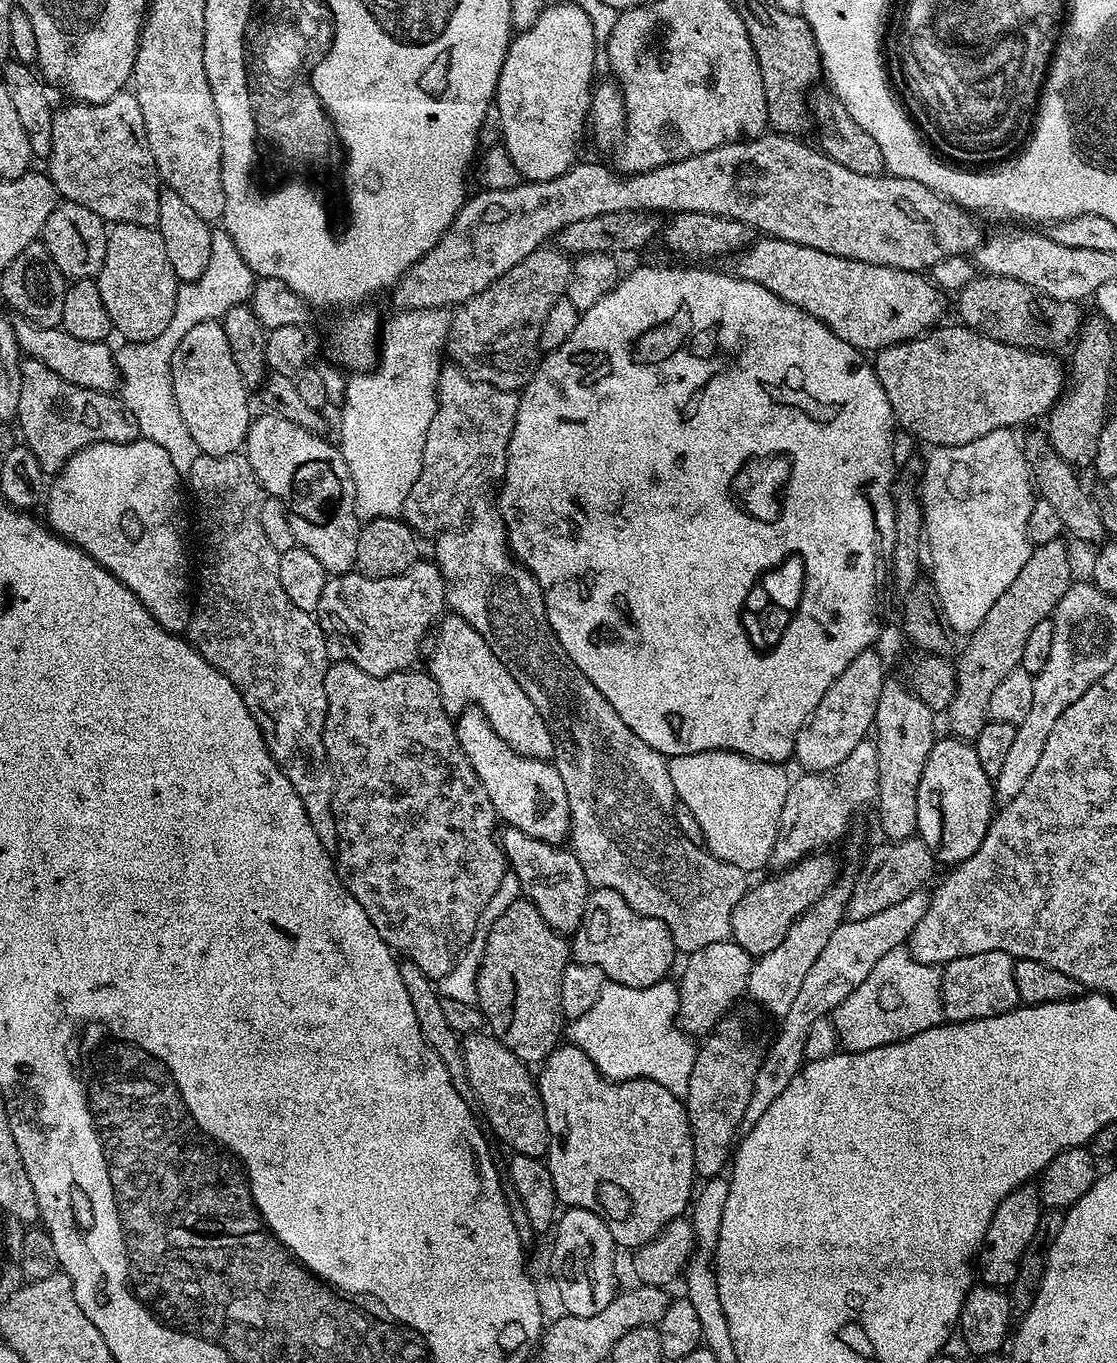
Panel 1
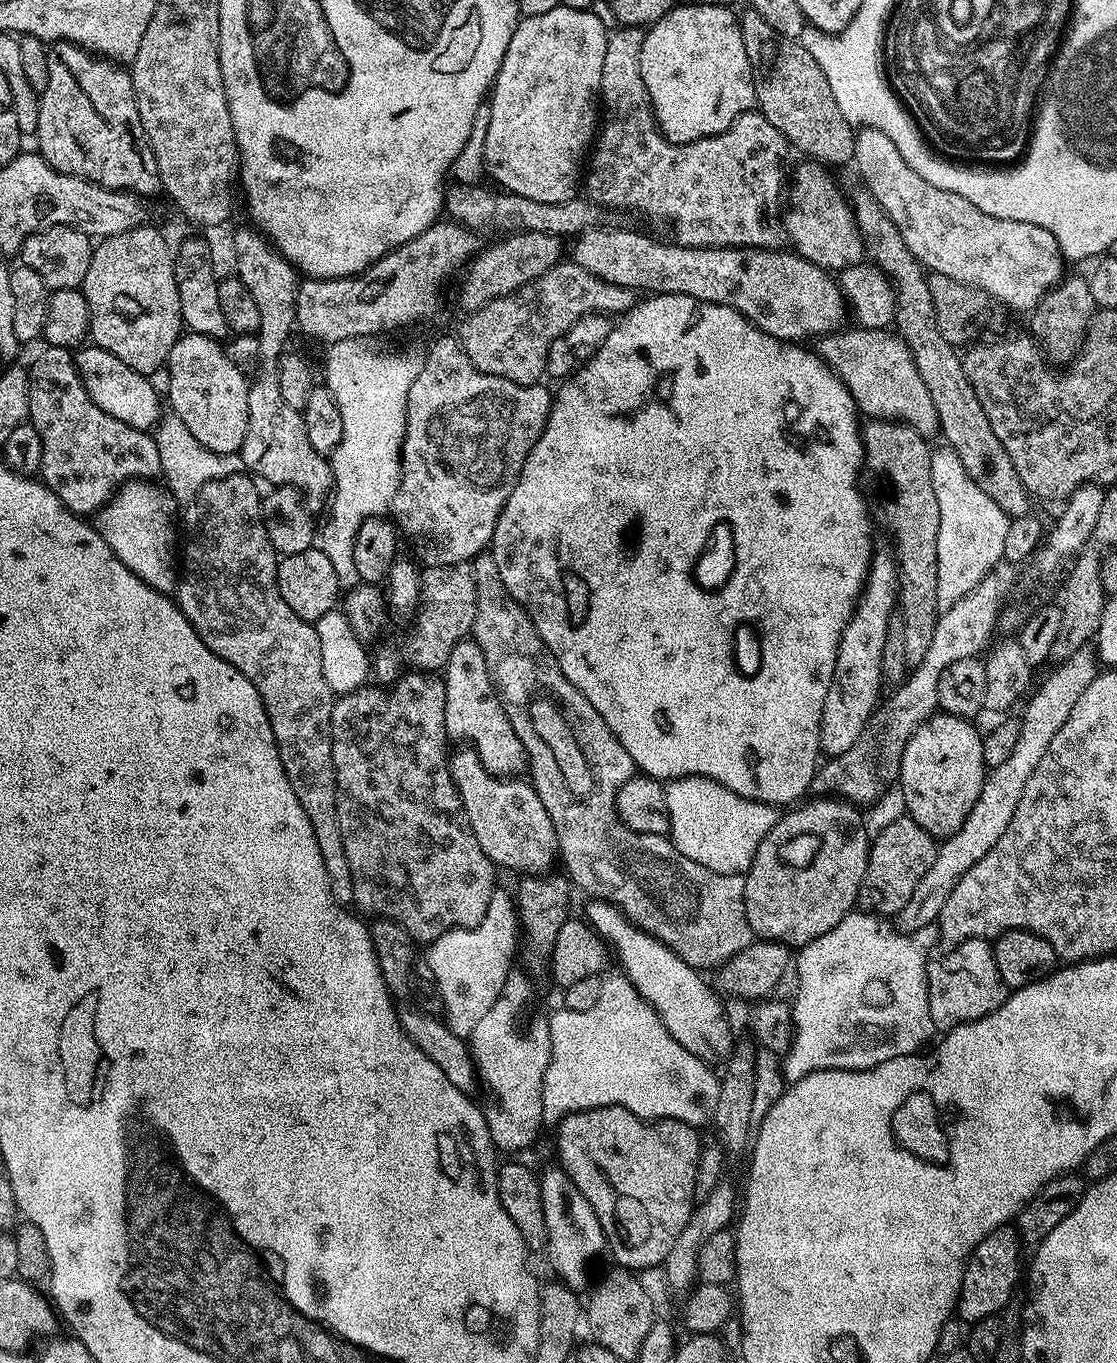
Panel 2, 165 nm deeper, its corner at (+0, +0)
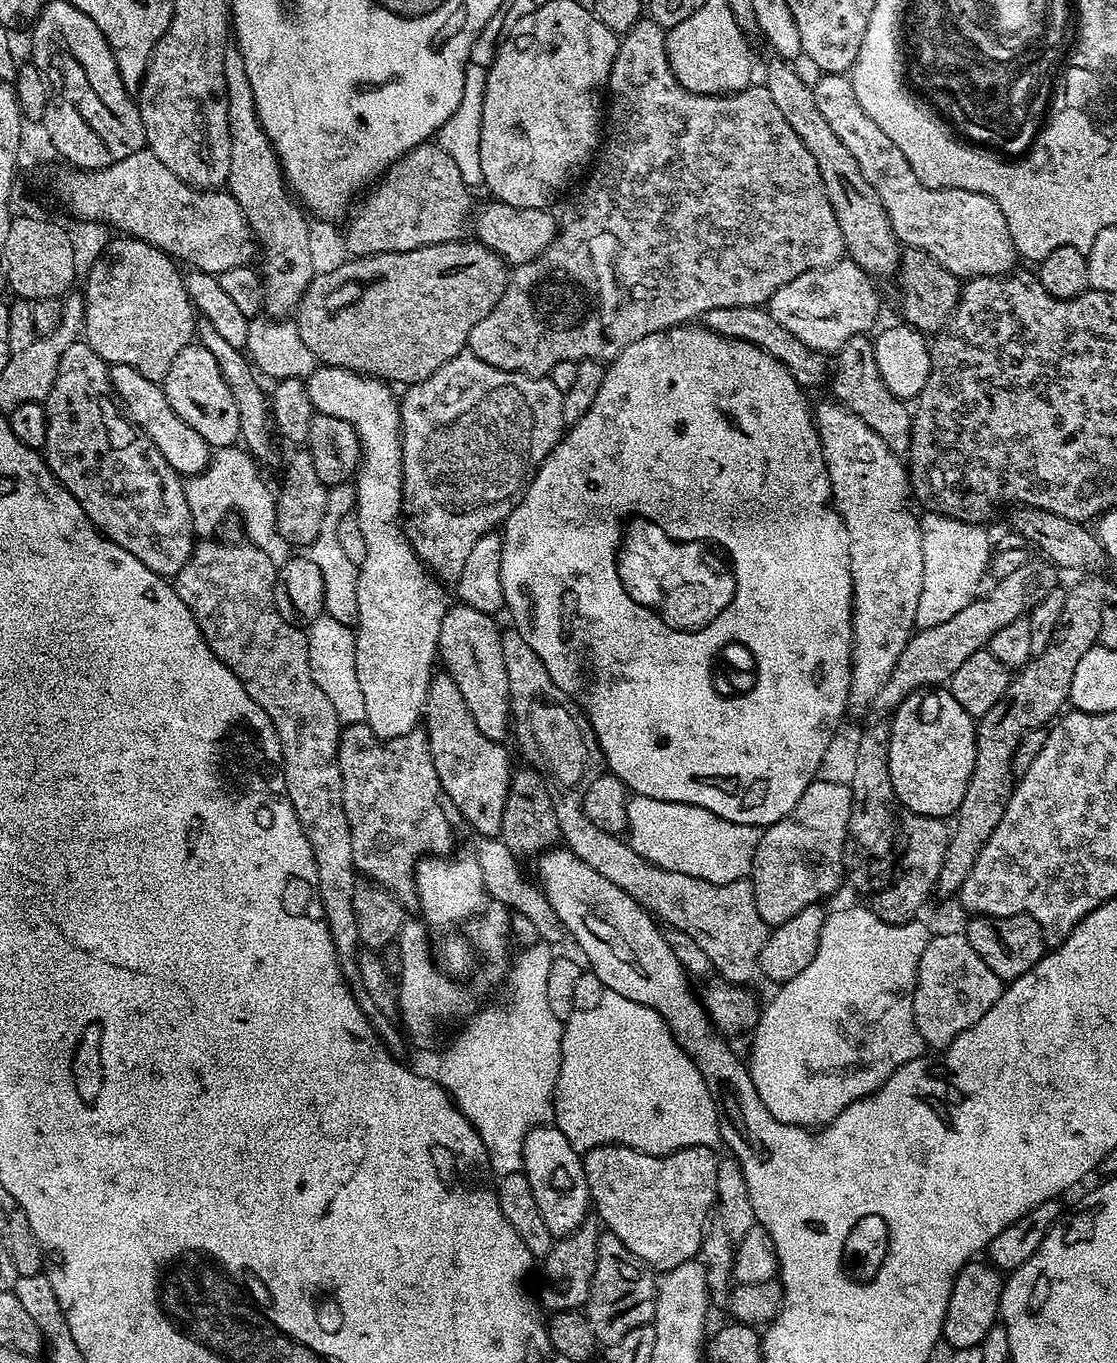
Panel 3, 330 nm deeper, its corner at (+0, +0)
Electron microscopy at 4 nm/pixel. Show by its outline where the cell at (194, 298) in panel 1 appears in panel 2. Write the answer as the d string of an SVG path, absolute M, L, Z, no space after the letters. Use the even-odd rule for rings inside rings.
M174 414L165 415L161 419L155 429L154 439L158 446L162 478L168 482L167 491L171 492L172 497L181 505L191 504L196 495L210 482L245 471L243 456L220 456L216 452L206 450L206 446L202 446L202 442L198 442L198 438L194 438L194 434L190 434L190 430L186 430L184 423Z

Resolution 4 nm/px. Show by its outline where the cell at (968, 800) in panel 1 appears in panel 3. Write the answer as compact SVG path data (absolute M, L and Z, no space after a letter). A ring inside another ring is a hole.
M925 686L916 692L912 692L891 713L890 723L890 782L894 786L894 794L901 805L905 804L908 812L917 812L920 816L951 817L960 808L962 798L966 798L966 786L970 782L970 774L974 770L974 758L976 757L976 726L977 721L952 697L951 691L944 686Z

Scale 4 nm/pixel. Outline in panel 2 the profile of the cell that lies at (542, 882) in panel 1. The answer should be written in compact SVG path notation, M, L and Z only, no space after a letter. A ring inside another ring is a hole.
M460 746L448 757L448 769L454 786L462 798L462 806L478 846L490 858L497 869L509 868L519 874L544 874L558 860L558 845L554 822L542 806L536 789L524 778L492 776L482 766L478 754L471 746Z

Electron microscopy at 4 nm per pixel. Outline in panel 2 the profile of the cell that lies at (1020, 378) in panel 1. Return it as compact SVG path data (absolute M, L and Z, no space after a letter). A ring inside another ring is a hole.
M852 326L849 332L837 330L821 336L815 341L814 351L840 379L854 398L857 409L865 417L878 420L899 420L908 424L925 438L932 438L940 432L940 419L936 413L934 402L930 398L930 390L926 390L926 382L922 382L922 374L918 374L918 366L914 366L914 358L906 346L906 342L895 331L882 328L862 328Z

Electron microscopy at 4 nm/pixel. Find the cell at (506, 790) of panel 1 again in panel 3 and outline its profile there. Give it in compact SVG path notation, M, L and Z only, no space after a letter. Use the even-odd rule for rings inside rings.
M459 602L453 603L442 618L438 656L442 661L443 671L454 678L454 682L458 682L458 690L462 690L466 710L470 710L474 722L478 722L478 730L482 730L486 738L503 741L504 735L507 732L509 735L510 732L512 695L506 662L502 658L502 628L496 622L482 610L474 610Z

